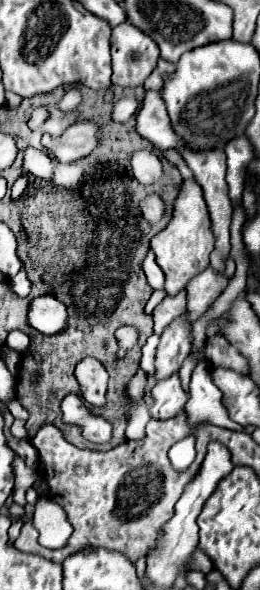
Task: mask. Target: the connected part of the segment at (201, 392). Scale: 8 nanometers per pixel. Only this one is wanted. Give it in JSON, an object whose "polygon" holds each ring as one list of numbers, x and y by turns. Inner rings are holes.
{"polygon":[[202,358,196,366,196,370,192,372,192,380,190,380,190,400,186,404,186,414,190,418,192,424,198,422,214,422,216,426,228,428,228,430,236,430,242,432,244,426,236,424,234,420,230,420,226,408,222,406,222,392,218,390,218,386,214,386,214,382,210,380,210,362,206,358]]}

